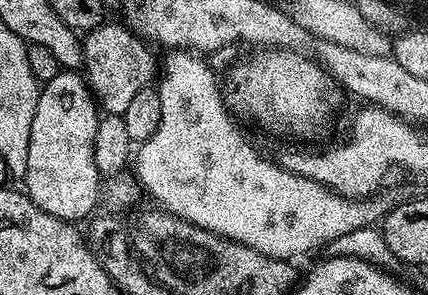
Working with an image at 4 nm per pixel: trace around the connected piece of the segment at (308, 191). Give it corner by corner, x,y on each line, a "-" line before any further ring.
174,49
167,55
170,56
166,64
161,64
162,76
156,83
160,93
160,125
136,151
137,182
145,194
147,191
158,202
155,204
200,229
248,245
248,249
256,249
256,253
291,261
297,260
297,255
310,255
321,247
322,250
329,248
330,244
344,237
344,233
375,226
396,206
396,199
386,193
371,195
369,199
349,199
338,195
308,177
284,169
281,162
274,160
273,163
258,155
257,149
234,124
236,119
224,102
220,79
202,60
205,58
185,49

